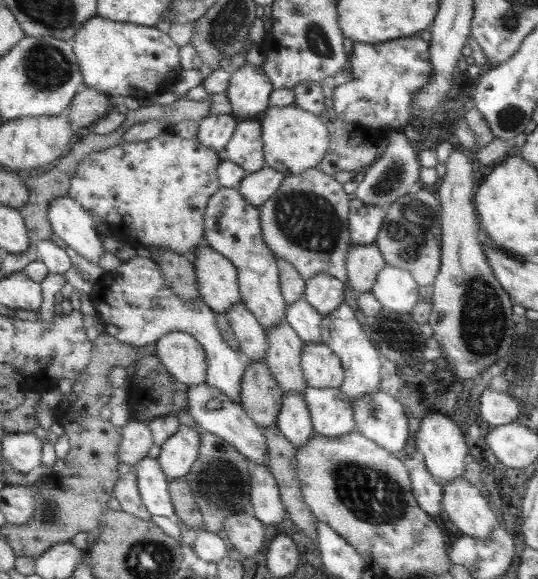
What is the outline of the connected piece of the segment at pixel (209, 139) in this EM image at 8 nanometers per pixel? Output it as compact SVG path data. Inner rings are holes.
M209 114L198 123L196 138L215 151L223 151L238 128L239 119L232 114Z

